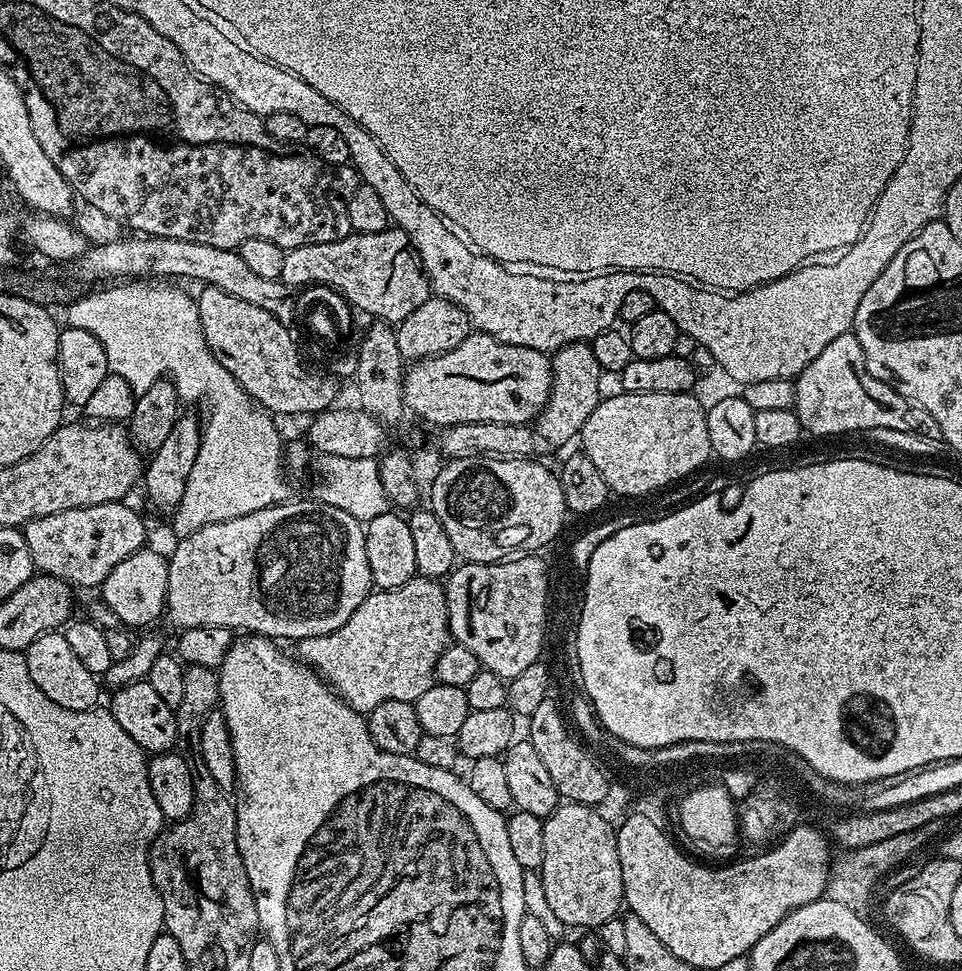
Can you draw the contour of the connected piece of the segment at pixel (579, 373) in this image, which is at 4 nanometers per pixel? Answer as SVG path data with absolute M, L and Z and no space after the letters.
M588 342L564 344L557 352L551 353L550 359L552 385L546 406L534 421L534 436L543 447L545 444L548 448L560 448L579 437L586 418L590 418L590 414L594 414L594 410L599 406L602 399L602 370L598 366L598 358L594 358L592 345Z

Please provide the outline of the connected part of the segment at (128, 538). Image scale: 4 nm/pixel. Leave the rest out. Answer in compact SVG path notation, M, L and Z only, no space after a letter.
M113 502L99 504L98 506L86 506L74 510L62 510L58 514L46 514L42 518L34 518L23 525L22 531L26 538L26 546L30 546L30 558L33 569L37 573L52 575L54 578L64 580L65 583L80 588L92 588L103 584L106 574L122 562L122 558L128 558L130 554L145 547L144 520L128 505L128 502Z

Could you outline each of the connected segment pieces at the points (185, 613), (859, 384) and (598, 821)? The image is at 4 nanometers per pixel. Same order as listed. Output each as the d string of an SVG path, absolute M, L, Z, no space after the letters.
M289 498L282 504L271 504L269 508L254 510L254 514L242 514L238 518L230 518L222 522L207 524L197 532L183 537L180 544L173 550L172 556L167 557L168 561L168 603L166 605L166 620L176 627L176 630L193 628L194 626L222 626L233 630L243 630L248 634L267 636L277 641L293 640L299 642L306 638L314 638L322 634L330 634L362 606L362 602L373 591L374 585L370 578L370 562L366 562L366 538L364 537L365 525L358 518L346 514L346 510L338 510L338 506L322 504L315 498L309 500L295 500Z
M851 331L834 338L814 362L810 362L795 377L796 403L794 411L801 429L816 436L840 436L843 432L865 434L874 427L915 432L933 442L940 440L938 422L930 410L917 408L898 390L874 378L866 366L862 346Z
M561 803L544 820L542 846L546 850L542 858L539 874L542 887L546 889L546 899L558 918L569 929L592 928L598 930L602 922L617 919L619 908L624 904L624 887L622 886L622 866L618 862L616 845L616 828L608 825L606 817L595 807L587 804Z

